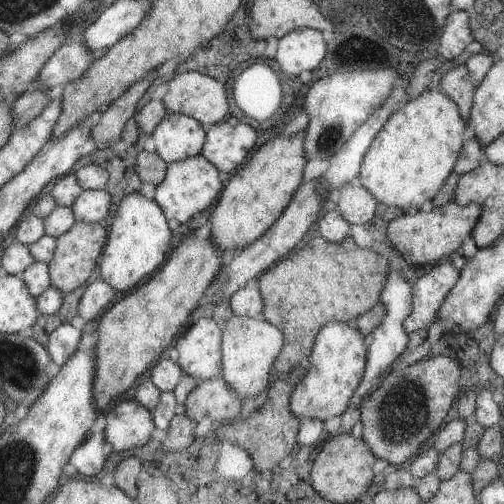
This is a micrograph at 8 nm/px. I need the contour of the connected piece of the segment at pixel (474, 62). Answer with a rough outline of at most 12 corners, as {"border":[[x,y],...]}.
{"border":[[479,51],[439,78],[439,92],[453,100],[464,123],[475,87],[493,63]]}

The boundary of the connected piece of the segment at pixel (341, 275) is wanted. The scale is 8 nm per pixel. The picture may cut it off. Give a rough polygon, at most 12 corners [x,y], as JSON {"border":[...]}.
{"border":[[311,237],[257,276],[259,317],[304,364],[328,322],[379,301],[378,250]]}

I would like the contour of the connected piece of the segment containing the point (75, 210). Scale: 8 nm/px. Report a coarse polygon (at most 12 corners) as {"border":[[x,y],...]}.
{"border":[[104,189],[79,193],[70,208],[76,221],[97,223],[109,212]]}

